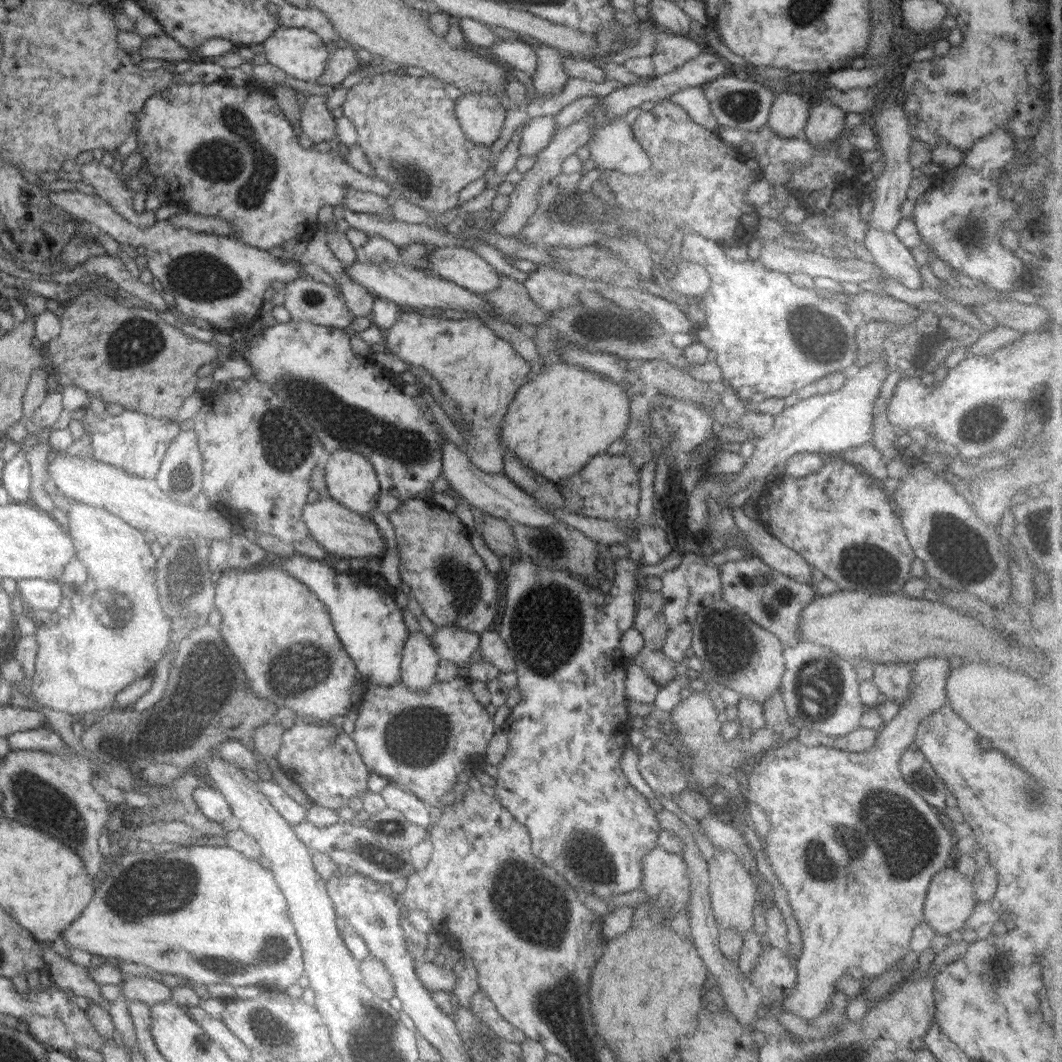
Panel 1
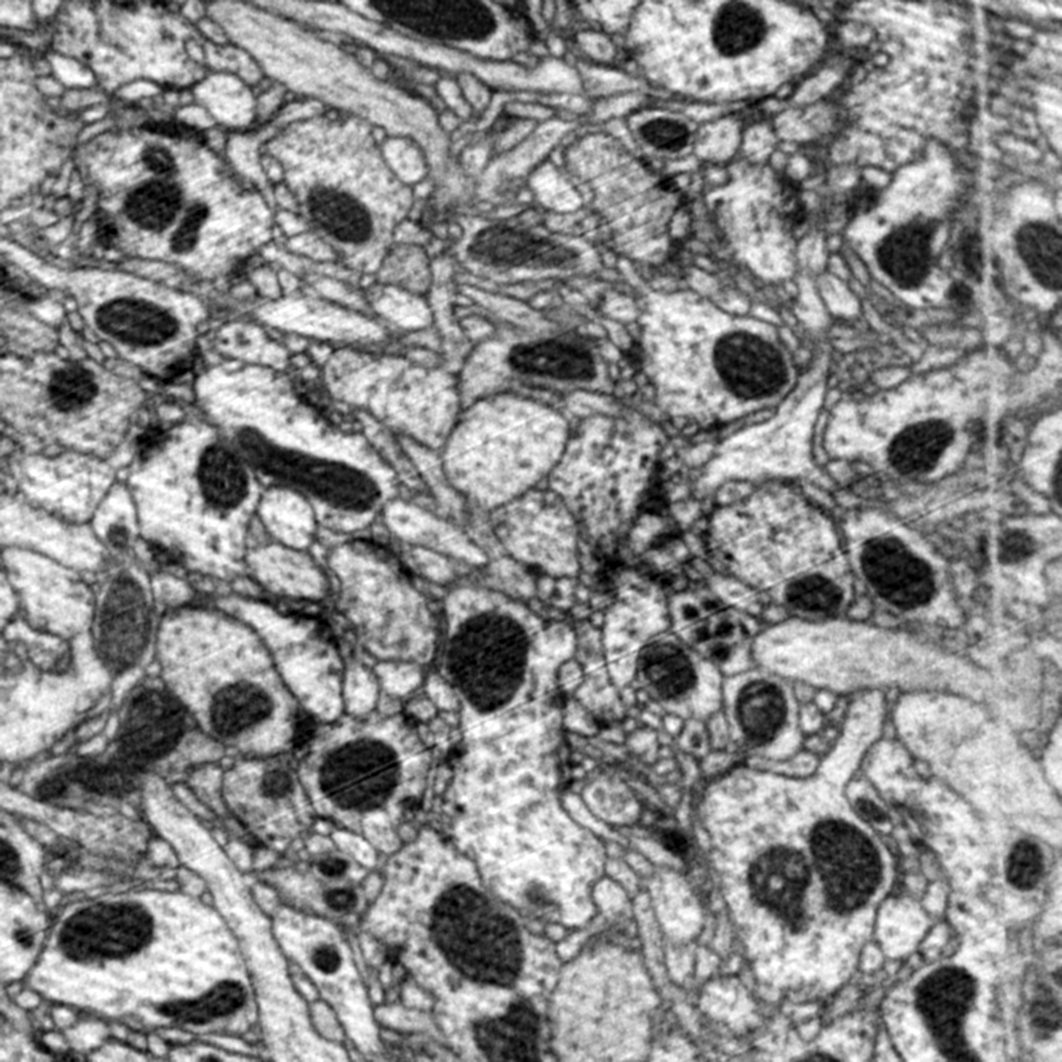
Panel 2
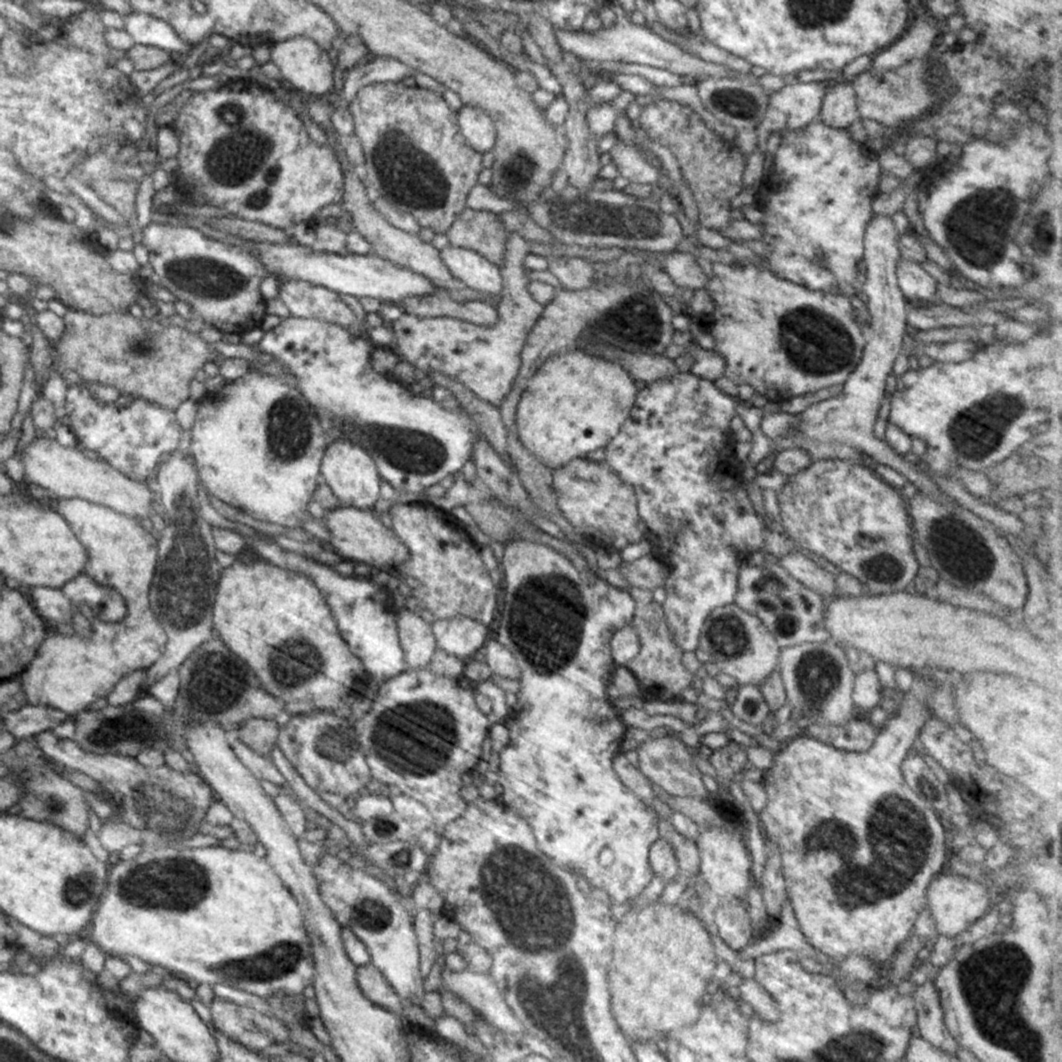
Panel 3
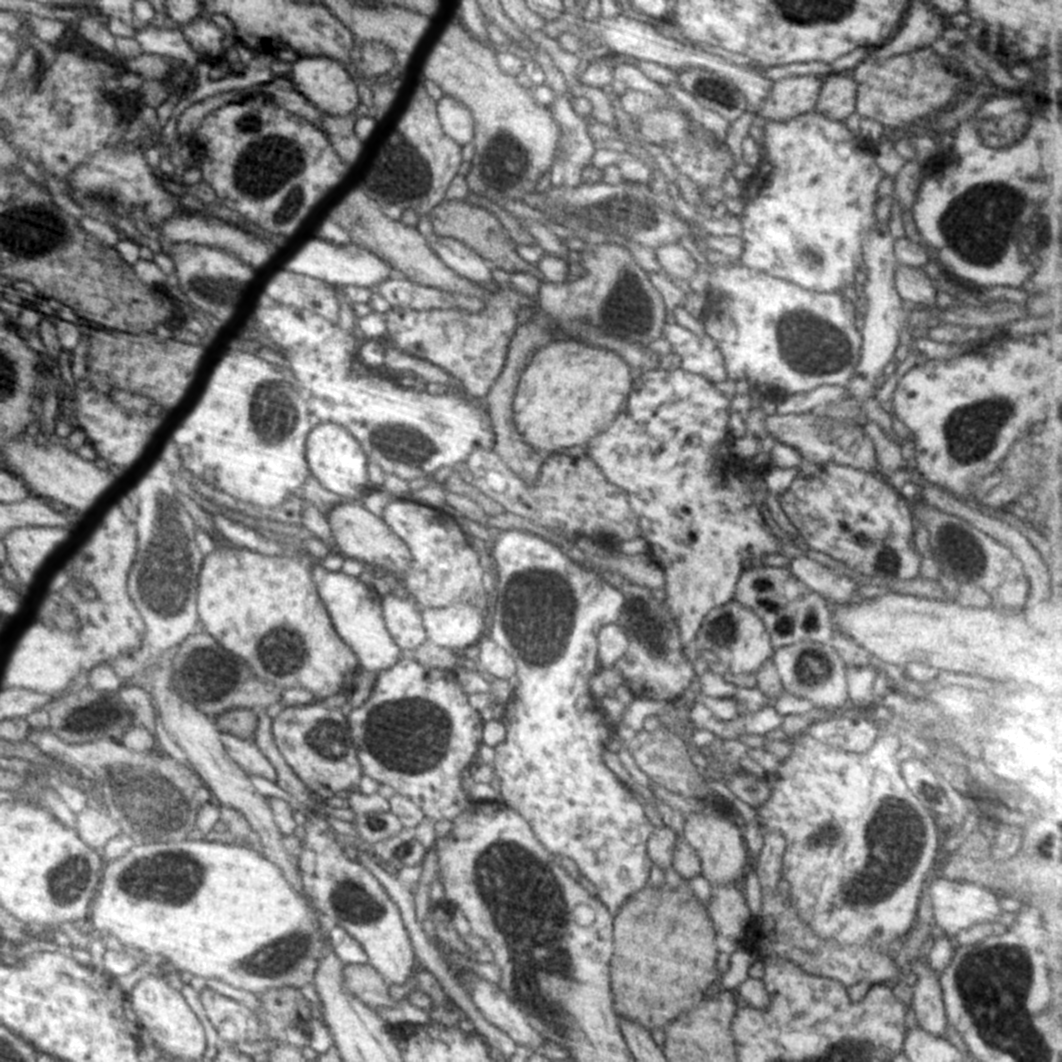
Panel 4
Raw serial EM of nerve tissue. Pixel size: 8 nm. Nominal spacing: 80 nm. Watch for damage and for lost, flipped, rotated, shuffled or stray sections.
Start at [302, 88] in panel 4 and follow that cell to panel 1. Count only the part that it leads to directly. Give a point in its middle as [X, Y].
[301, 53]

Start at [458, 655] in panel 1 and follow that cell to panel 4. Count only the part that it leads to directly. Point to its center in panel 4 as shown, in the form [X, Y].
[457, 627]

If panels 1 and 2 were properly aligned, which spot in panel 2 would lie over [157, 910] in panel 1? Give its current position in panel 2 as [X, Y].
[105, 955]

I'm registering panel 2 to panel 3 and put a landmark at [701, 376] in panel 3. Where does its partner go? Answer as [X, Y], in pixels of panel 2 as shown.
[635, 407]

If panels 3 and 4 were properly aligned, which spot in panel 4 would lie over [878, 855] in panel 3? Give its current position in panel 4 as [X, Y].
[877, 854]

